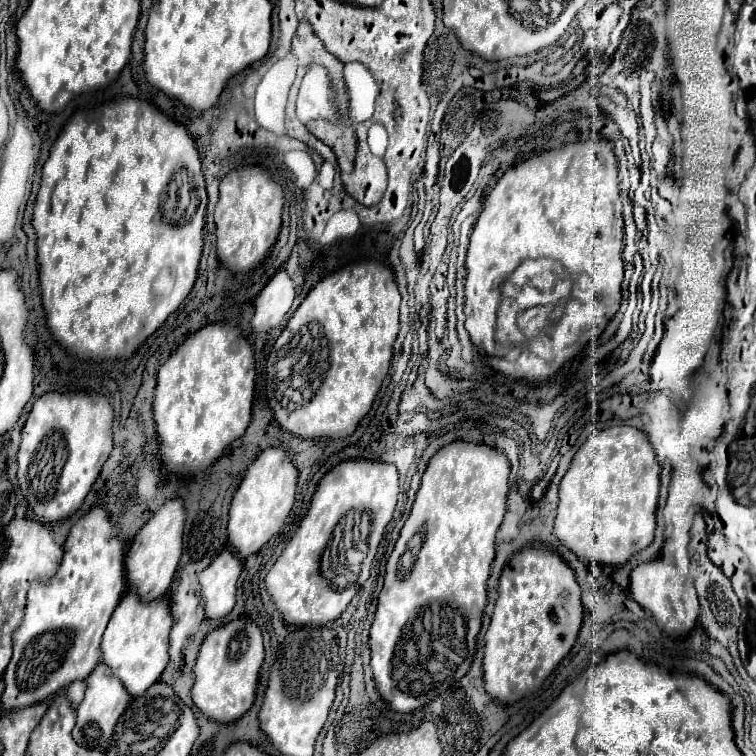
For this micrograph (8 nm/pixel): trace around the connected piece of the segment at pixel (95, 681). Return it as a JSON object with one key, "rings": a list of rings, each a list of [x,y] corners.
{"rings":[[[100,664],[94,668],[94,672],[86,678],[86,696],[82,700],[82,704],[78,706],[78,718],[76,718],[76,726],[72,730],[72,736],[78,744],[88,746],[88,748],[108,748],[110,736],[114,732],[114,724],[118,722],[118,718],[122,716],[122,712],[126,710],[130,702],[130,694],[126,692],[126,688],[122,686],[122,682],[114,676],[110,676],[110,668],[106,664]]]}

